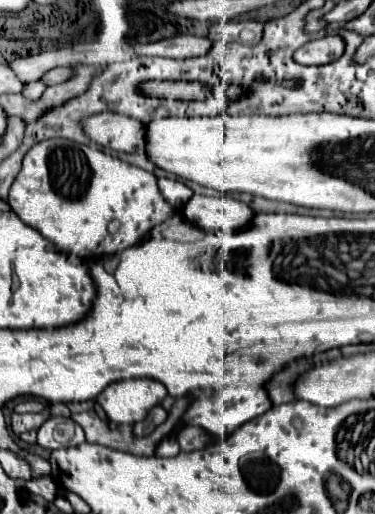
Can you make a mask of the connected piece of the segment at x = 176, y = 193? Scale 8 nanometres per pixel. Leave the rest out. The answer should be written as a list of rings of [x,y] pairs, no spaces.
[[[159,179],[159,191],[163,193],[163,199],[175,207],[175,205],[185,205],[191,197],[193,197],[193,191],[183,185],[181,181],[175,181],[175,179]]]

